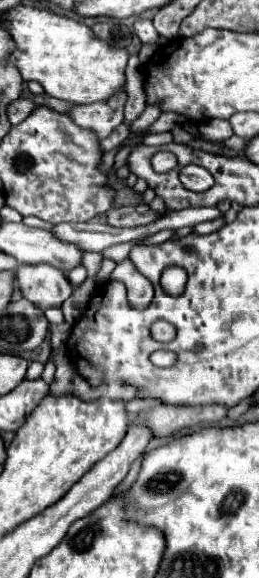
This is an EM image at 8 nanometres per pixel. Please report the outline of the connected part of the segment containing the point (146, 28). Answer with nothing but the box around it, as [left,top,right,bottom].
[134,19,158,43]

